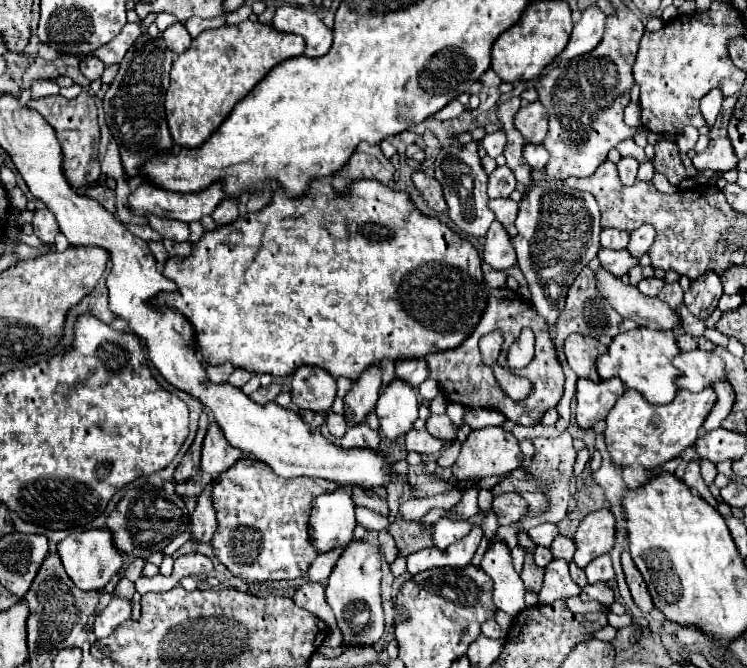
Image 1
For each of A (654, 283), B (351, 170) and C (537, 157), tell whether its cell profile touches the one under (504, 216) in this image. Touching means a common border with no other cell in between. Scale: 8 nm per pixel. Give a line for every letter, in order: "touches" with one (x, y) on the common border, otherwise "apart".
A: apart
B: apart
C: apart

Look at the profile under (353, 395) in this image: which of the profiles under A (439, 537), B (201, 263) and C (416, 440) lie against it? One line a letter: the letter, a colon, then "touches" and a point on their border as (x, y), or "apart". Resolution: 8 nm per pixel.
A: apart
B: touches (366, 369)
C: apart

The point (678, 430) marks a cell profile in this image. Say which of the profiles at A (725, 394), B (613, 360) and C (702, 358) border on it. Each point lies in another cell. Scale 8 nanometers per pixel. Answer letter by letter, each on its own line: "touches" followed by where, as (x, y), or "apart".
A: touches (711, 407)
B: touches (648, 400)
C: touches (695, 392)

